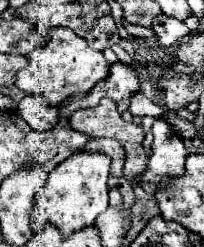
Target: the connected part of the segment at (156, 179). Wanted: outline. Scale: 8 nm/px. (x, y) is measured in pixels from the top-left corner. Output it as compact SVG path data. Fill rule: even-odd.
M158 117L152 125L152 157L148 161L148 169L142 175L140 187L146 193L154 193L158 183L162 181L164 175L182 175L184 173L184 157L186 157L186 147L182 139L174 133L174 129Z

